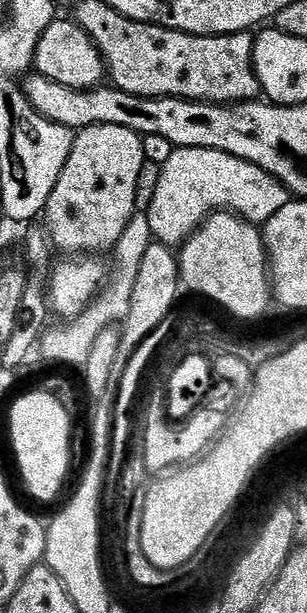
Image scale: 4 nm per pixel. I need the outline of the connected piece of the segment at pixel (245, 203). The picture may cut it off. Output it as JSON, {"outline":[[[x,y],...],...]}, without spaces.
{"outline":[[[178,147],[163,164],[162,171],[165,172],[153,187],[147,214],[154,240],[171,248],[184,244],[210,215],[218,211],[240,215],[254,225],[264,225],[291,200],[289,191],[278,179],[271,177],[271,173],[215,149]]]}

